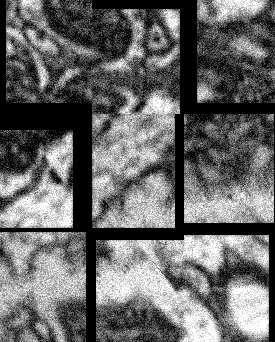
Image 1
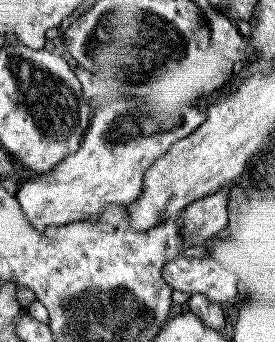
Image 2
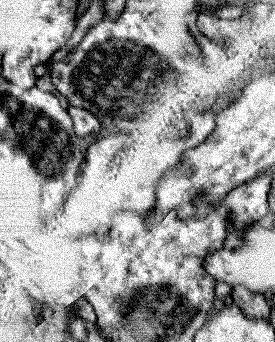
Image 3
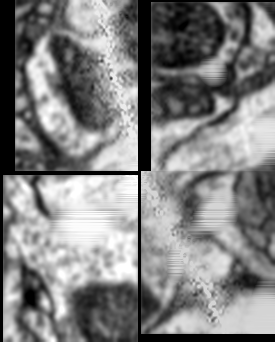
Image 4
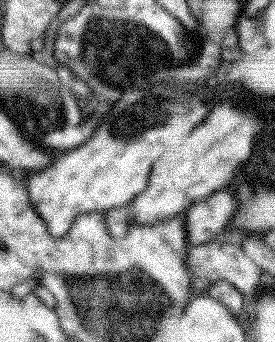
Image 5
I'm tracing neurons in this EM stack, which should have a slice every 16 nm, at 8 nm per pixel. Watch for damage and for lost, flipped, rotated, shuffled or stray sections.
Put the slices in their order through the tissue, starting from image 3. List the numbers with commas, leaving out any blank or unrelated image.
3, 4, 2, 1, 5

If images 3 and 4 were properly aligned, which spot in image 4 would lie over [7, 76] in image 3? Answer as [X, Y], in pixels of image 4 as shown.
[66, 22]

